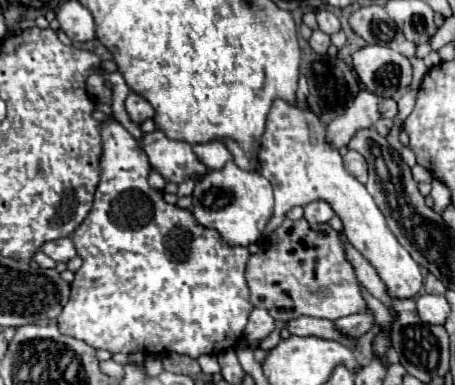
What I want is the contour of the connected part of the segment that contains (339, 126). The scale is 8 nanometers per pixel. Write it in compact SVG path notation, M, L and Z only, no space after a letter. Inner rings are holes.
M361 89L357 93L357 97L353 99L353 103L329 123L327 139L335 147L345 147L359 129L375 127L377 121L383 119L381 117L381 103L385 99L387 97L383 97L383 95L373 95L371 91Z

